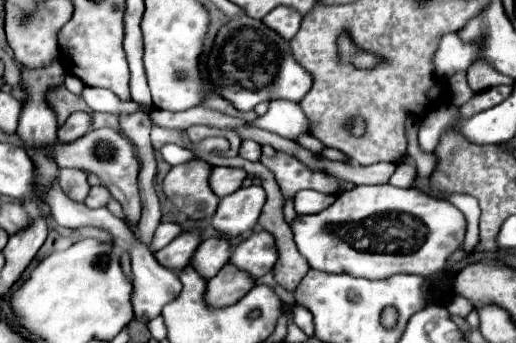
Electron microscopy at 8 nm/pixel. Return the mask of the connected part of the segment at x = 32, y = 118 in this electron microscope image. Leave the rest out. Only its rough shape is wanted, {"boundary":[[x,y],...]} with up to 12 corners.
{"boundary":[[59,59],[21,69],[17,133],[25,143],[53,143],[59,129],[47,91],[63,85]]}

